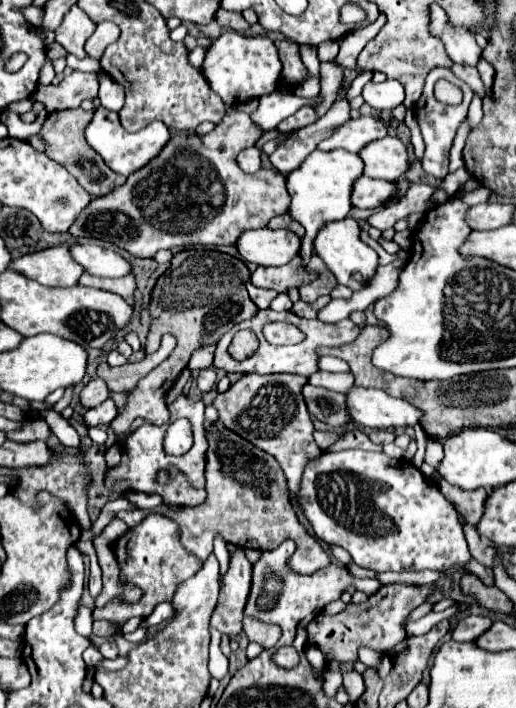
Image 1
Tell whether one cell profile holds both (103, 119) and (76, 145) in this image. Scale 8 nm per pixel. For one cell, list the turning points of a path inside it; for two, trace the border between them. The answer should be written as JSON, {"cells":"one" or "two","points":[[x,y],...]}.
{"cells":"two","points":[[93,112],[92,121],[88,124],[85,131],[87,143],[102,156],[104,162],[114,172],[126,177]]}

